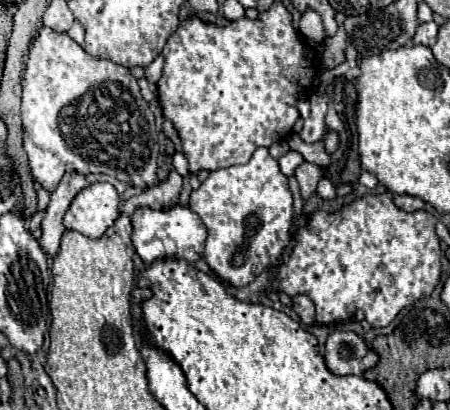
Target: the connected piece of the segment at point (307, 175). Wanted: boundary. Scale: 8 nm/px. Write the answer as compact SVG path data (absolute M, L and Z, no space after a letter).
M302 163L296 167L296 179L300 183L300 193L302 193L302 199L308 199L314 191L316 191L316 185L318 181L322 179L322 169L314 163Z

